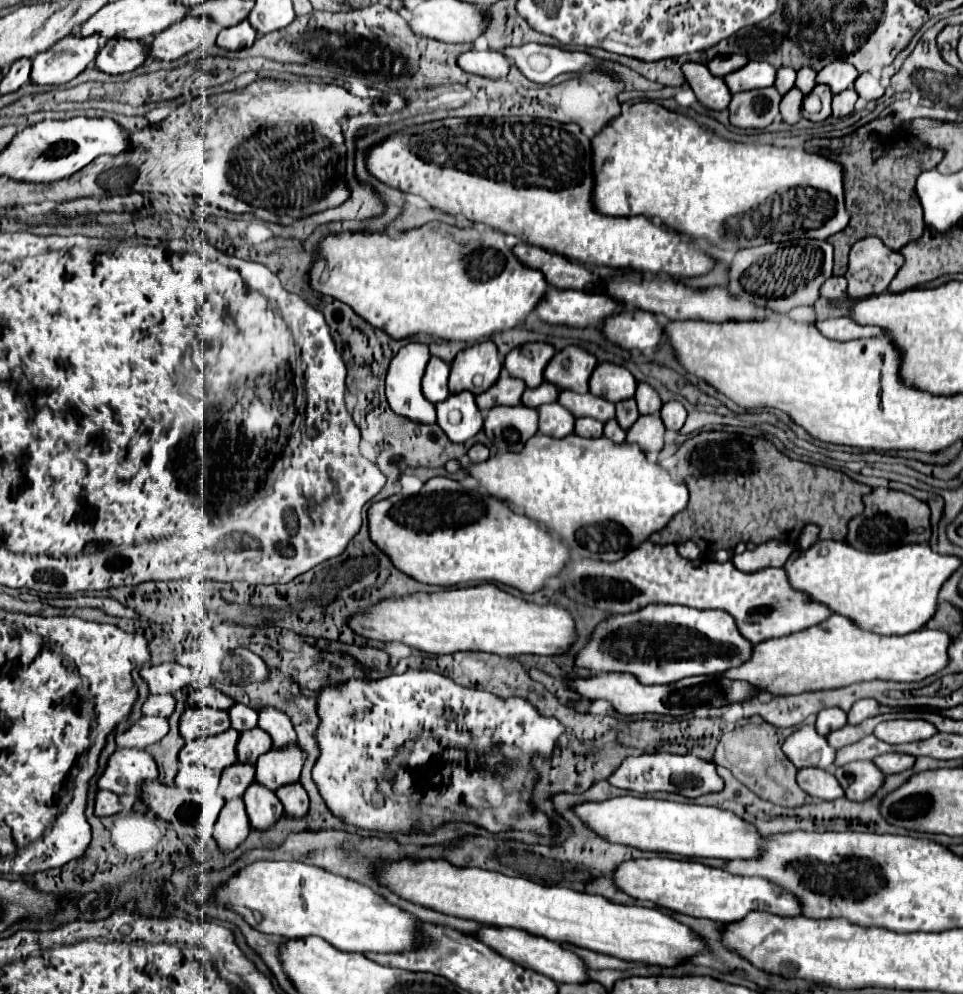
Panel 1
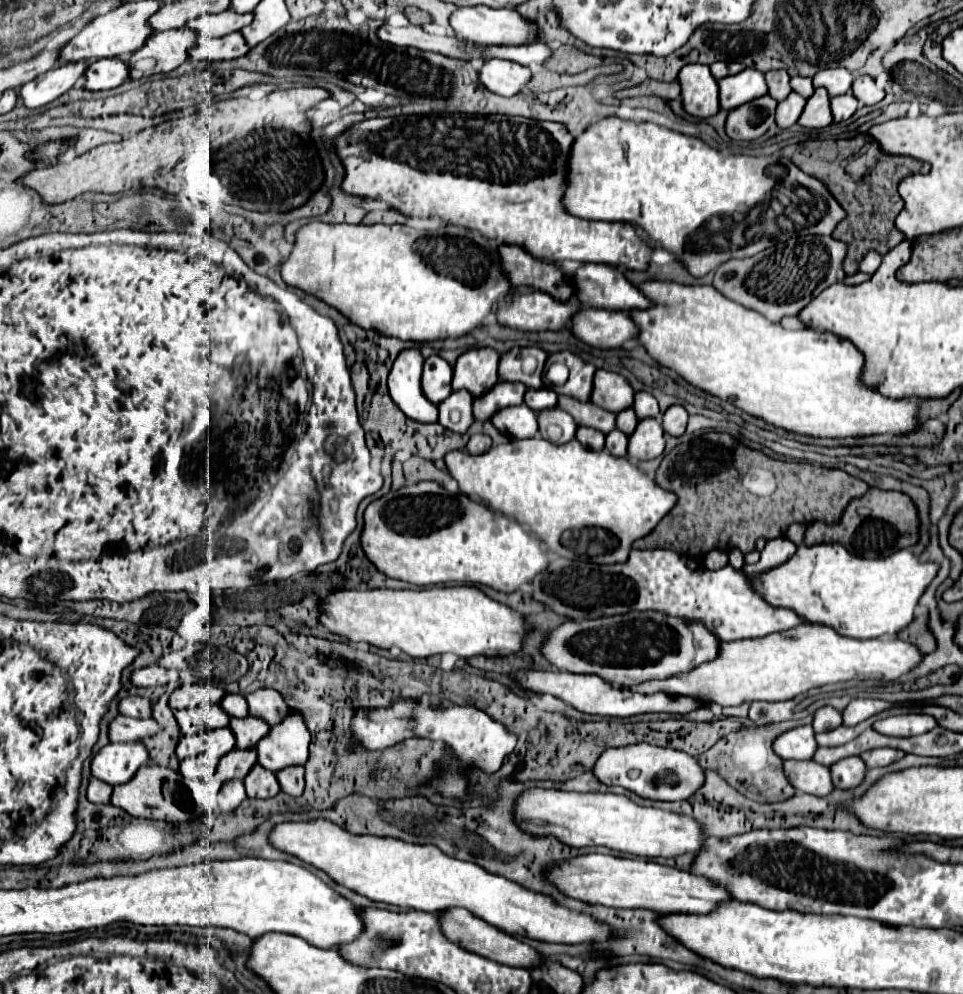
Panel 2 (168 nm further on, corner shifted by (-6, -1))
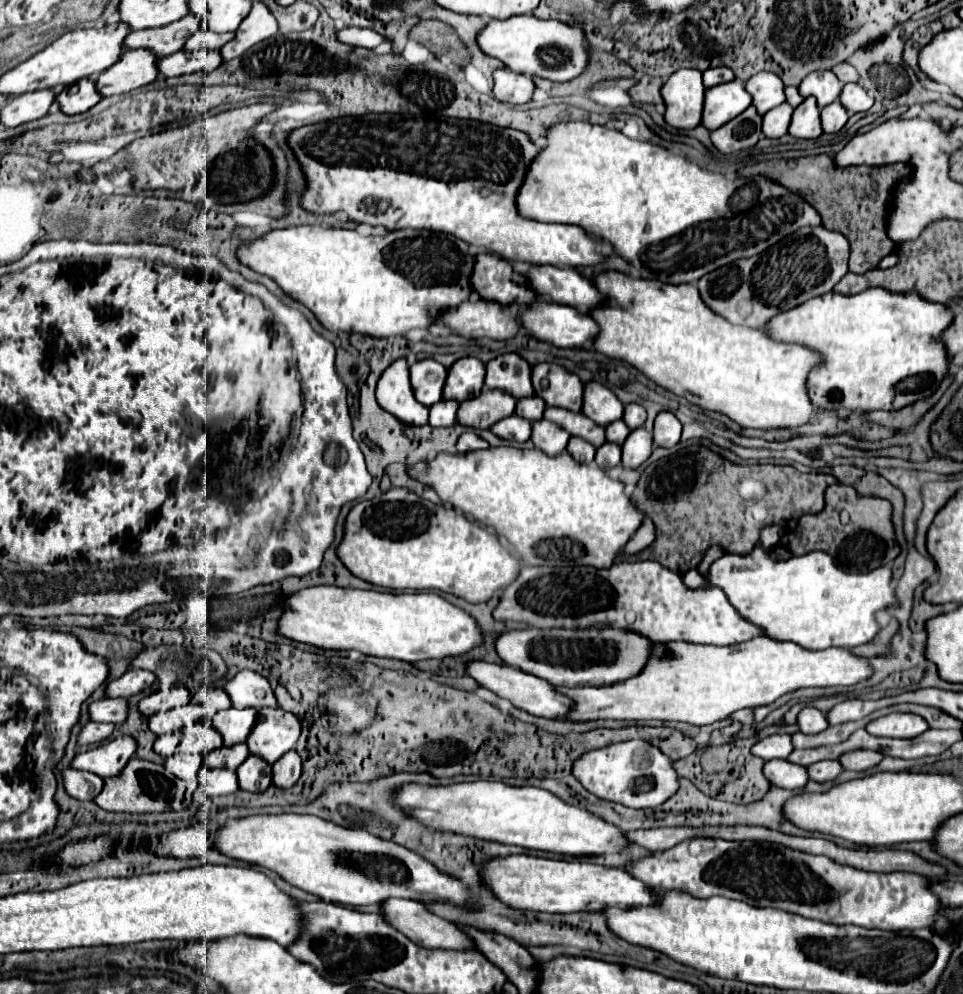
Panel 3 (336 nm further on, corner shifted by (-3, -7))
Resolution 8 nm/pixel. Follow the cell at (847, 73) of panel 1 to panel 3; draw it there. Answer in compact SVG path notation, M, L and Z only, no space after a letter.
M821 70L821 72L811 72L809 76L805 76L805 80L801 80L799 84L799 92L803 98L807 96L815 96L817 98L817 106L825 108L827 104L835 102L841 94L841 82L837 80L837 76L831 70Z

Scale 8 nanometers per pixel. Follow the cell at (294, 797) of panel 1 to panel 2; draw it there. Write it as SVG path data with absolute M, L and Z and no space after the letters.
M290 766L286 770L280 770L276 778L278 778L282 792L286 792L288 796L298 798L304 792L304 768L302 766Z

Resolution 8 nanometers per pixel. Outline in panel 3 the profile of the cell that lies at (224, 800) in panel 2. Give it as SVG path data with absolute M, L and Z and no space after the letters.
M211 768L205 780L207 796L227 796L239 790L237 774L229 772L227 768Z

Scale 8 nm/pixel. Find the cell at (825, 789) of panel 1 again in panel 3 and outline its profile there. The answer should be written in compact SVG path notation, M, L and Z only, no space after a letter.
M769 760L763 764L763 772L765 778L771 782L771 786L779 786L779 788L789 788L789 790L797 790L803 788L807 778L807 770L803 766L791 764L787 760Z

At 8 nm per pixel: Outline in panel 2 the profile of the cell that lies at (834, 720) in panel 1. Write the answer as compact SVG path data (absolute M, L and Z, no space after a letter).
M830 706L820 708L820 710L814 714L814 722L812 722L814 732L828 732L828 730L840 726L840 724L842 724L842 714L840 714L838 710L830 708Z

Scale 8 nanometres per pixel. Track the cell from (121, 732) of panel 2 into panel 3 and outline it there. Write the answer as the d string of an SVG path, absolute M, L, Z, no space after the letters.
M87 722L87 724L81 728L79 736L77 736L77 744L81 744L81 746L83 746L83 744L99 744L99 742L103 742L105 738L109 738L113 730L115 730L113 724Z

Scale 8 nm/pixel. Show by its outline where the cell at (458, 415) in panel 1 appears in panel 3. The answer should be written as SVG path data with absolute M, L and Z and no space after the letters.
M441 400L441 402L433 404L429 408L429 426L433 426L433 428L453 426L457 422L455 420L457 408L459 408L459 402L455 402L455 400Z

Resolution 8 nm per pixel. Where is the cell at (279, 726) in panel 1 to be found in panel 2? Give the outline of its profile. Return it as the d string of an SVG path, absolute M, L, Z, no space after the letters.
M256 690L252 694L246 696L248 704L250 704L250 714L254 718L262 718L264 722L268 722L270 726L280 724L290 708L286 706L286 702L282 700L282 696L276 690Z

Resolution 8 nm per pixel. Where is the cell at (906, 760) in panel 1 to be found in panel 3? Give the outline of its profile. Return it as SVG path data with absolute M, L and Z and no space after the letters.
M853 750L853 752L845 752L845 756L839 758L839 764L843 766L843 770L867 770L877 766L881 758L883 754L873 750Z

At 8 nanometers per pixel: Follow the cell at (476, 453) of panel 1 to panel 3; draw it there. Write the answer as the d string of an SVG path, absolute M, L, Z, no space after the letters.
M465 432L459 436L457 440L457 452L471 452L471 450L481 450L481 448L489 448L489 444L479 438L475 432Z

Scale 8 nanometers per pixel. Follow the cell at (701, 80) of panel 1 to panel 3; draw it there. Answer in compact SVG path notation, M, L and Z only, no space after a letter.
M677 70L663 86L661 96L667 106L665 122L679 130L691 130L701 124L705 86L699 70Z

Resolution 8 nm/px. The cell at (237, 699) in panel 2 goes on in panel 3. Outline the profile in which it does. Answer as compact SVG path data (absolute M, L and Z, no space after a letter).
M199 686L197 692L195 692L197 700L211 712L217 712L217 710L227 710L231 708L231 700L229 696L225 694L223 688L215 688L215 686Z

